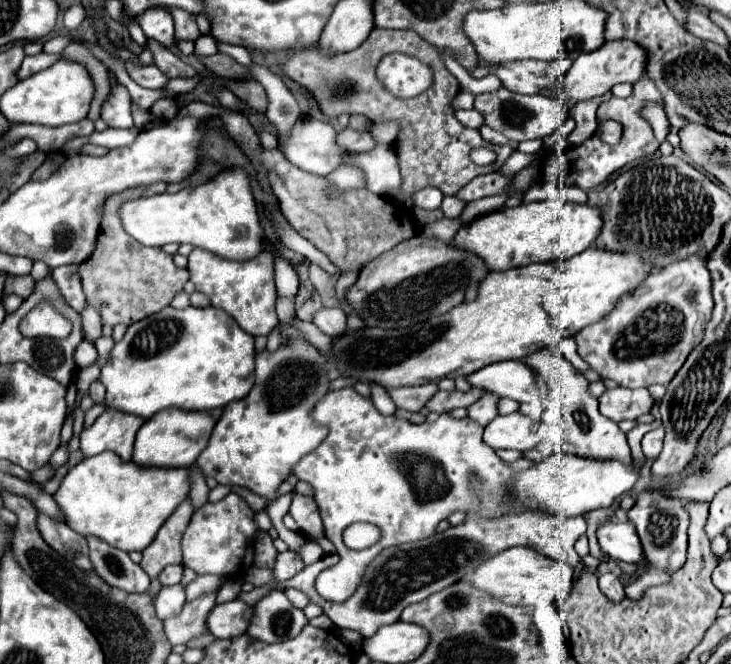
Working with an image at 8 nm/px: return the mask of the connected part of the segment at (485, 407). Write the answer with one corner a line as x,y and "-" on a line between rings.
486,394
486,398
480,398
478,402
474,402
468,408
468,418
474,420
474,422
478,422
480,426
486,426
498,414
496,402
498,402
498,396
496,394

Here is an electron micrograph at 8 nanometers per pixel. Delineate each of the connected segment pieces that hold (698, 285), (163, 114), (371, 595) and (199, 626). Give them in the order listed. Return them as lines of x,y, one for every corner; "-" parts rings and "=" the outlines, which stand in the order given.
690,256
682,262
676,262
658,272
652,272
640,286
624,294
606,318
576,332
574,340
578,346
578,356
594,372
618,382
624,388
648,388
652,384
666,386
684,364
690,350
702,340
704,326
710,320
712,308
714,308
714,302
710,294
710,272
706,270
706,260
698,256
=
162,98
158,102
152,104
150,112
162,120
172,120
176,114
178,114
178,104
176,100
170,100
170,98
=
528,510
528,512
520,512
520,514
504,514
504,516
486,518
478,512
468,512
466,520
462,524
452,526
446,532
434,534
434,536
420,540
420,542
384,548
368,564
356,592
344,602
324,600
316,592
316,586
314,586
314,580
322,570
338,563
340,560
338,554
328,554
328,556
320,558
318,562
306,566
300,574
296,574
294,578
290,578
286,582
276,580
272,568
258,568
258,566
248,568
244,580
252,582
254,586
268,586
268,588
278,588
278,590
284,590
284,588
302,590
310,598
310,602
314,602
322,608
322,612
332,620
334,626
356,630
364,638
368,638
370,634
374,634
378,630
378,626
394,624
406,606
410,606
418,600
424,600
426,596
462,580
464,574
468,574
478,564
482,564
486,558
490,558
506,548
528,546
528,548
544,554
547,558
570,562
570,566
576,566
580,562
580,556
574,550
574,542
582,534
586,534
586,520
582,516
562,518
562,516
548,516
542,512
=
216,590
202,594
200,598
186,602
174,618
164,620
164,632
172,646
186,644
190,636
198,636
206,632
206,614
216,604

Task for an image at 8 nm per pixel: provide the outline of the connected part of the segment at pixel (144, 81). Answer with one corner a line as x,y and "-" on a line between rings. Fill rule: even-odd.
126,62
126,70
130,78
140,84
142,88
164,88
168,84
168,76
160,72
156,66
134,66

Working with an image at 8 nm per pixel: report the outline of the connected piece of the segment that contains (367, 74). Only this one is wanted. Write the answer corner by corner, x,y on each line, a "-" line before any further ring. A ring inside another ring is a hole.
372,30
362,46
358,46
348,54
338,54
338,56
322,56
318,48
312,46
310,50
302,50
302,54
292,54
292,58
284,64
284,72
294,82
312,92
312,96
320,104
320,110
328,118
336,118
340,114
364,114
372,122
382,122
382,120
400,122
396,154
400,158
398,162
400,162
402,186
400,192
396,194
396,200
400,202
402,208
410,208
410,196
428,186
440,188
444,196
456,196
458,190
464,188
472,178
496,172
504,164
504,160
512,154
512,148
508,144
504,146
488,144
482,140
478,130
464,128
454,118
450,102
454,94
458,94
460,84
446,70
436,48
426,40
422,40
414,30
-
390,52
410,54
430,64
434,68
434,86
426,90
426,94
420,94
418,98
410,100
400,100
390,96
390,92
384,90
384,86
378,82
374,74
380,58
-
480,146
496,152
494,164
478,166
470,160
470,152

